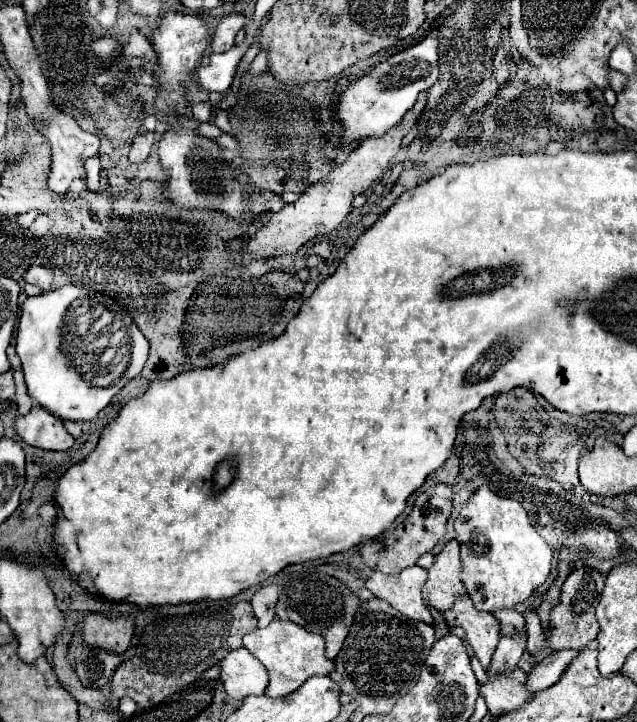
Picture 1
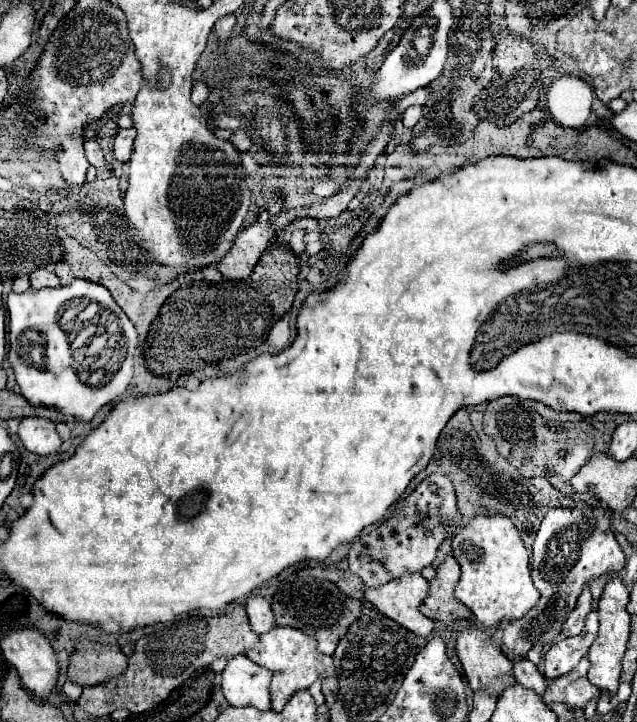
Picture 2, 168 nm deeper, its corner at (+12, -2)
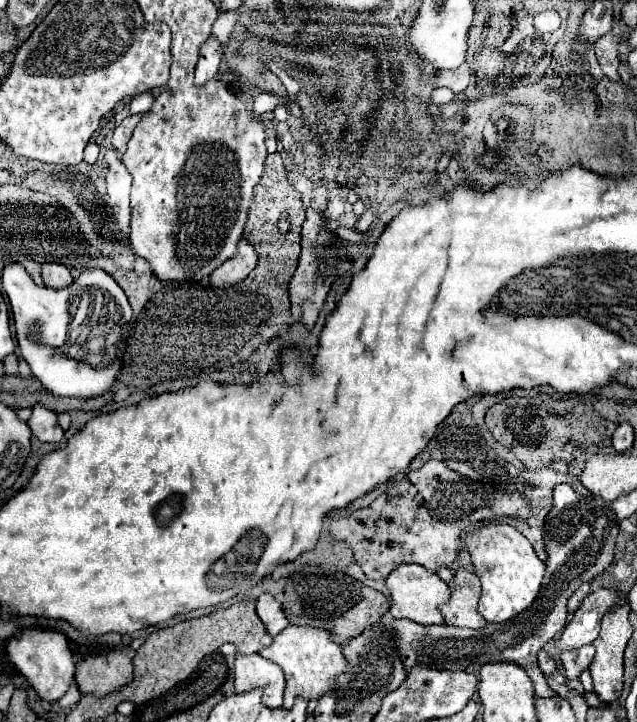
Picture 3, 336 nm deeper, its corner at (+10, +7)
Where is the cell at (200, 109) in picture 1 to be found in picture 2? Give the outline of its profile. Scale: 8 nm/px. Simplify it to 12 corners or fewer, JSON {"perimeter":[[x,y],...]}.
{"perimeter":[[194,82],[192,102],[204,106],[208,98],[208,86]]}

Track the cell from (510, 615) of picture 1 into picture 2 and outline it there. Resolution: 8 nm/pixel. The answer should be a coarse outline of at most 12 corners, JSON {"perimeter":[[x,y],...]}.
{"perimeter":[[528,658],[512,662],[516,682],[540,696],[548,680]]}

